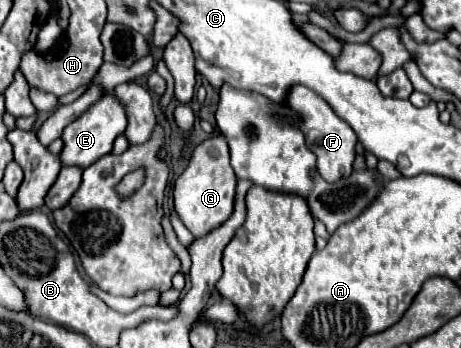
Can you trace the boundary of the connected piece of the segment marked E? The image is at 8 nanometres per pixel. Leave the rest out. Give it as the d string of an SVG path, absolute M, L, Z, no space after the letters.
M104 94L98 102L94 102L94 106L90 106L78 120L74 120L62 134L64 138L64 150L60 154L60 160L64 166L80 166L80 168L88 168L90 164L94 164L98 158L102 158L104 154L108 154L112 150L114 140L124 134L128 126L128 116L124 106L118 102L118 98L114 94Z

